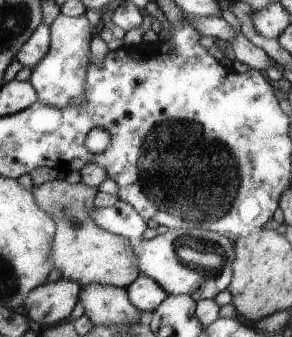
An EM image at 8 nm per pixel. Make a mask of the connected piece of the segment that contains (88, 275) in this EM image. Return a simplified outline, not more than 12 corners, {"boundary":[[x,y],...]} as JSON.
{"boundary":[[34,186],[58,223],[49,251],[80,287],[127,289],[141,274],[133,241],[91,220],[98,189]]}

